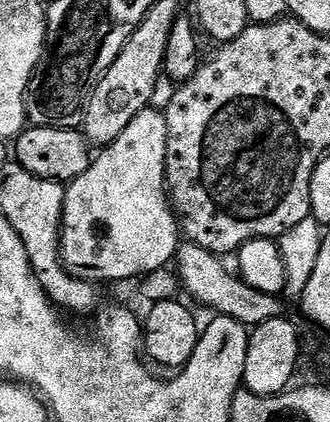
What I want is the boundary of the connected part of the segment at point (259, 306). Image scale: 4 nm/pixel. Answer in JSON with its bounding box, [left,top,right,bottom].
[175,241,282,329]

